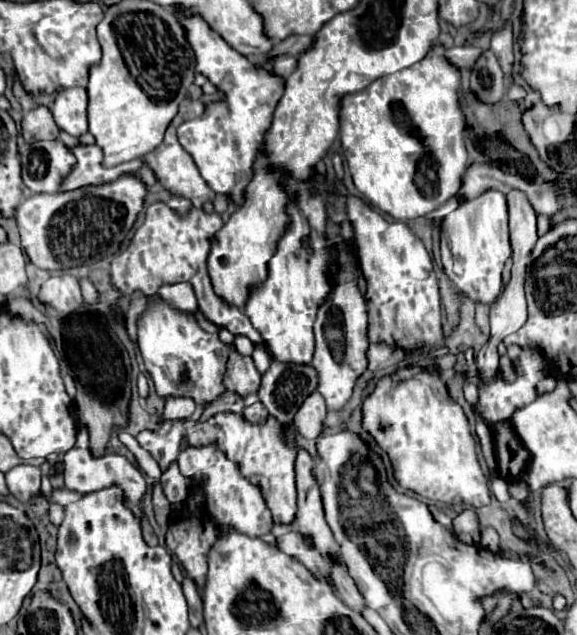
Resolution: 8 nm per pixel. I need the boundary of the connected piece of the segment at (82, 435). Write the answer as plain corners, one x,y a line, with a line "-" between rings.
80,425
76,445
64,455
64,487
68,491
90,493
90,491
96,491
96,489
102,489
102,487
110,487
114,483
118,483
118,487
122,487
126,491
128,501
132,501
134,505
142,505
144,495
148,491
148,485
146,485
142,471
138,467
134,467
126,457
120,457
120,455
94,457
89,447
89,433

